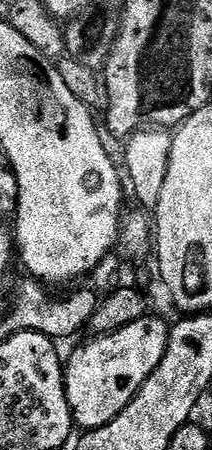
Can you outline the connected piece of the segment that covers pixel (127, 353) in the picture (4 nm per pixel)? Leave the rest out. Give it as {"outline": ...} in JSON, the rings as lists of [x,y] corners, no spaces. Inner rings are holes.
{"outline":[[[133,319],[118,331],[99,334],[98,339],[78,347],[65,360],[66,396],[79,428],[108,425],[136,397],[166,355],[171,324],[162,319]]]}

